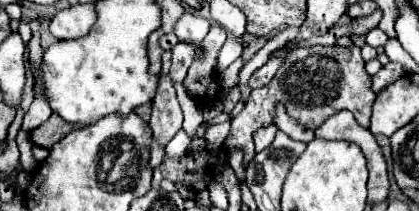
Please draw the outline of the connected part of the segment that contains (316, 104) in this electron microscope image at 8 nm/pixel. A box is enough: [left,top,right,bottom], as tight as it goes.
[224,46,376,168]

